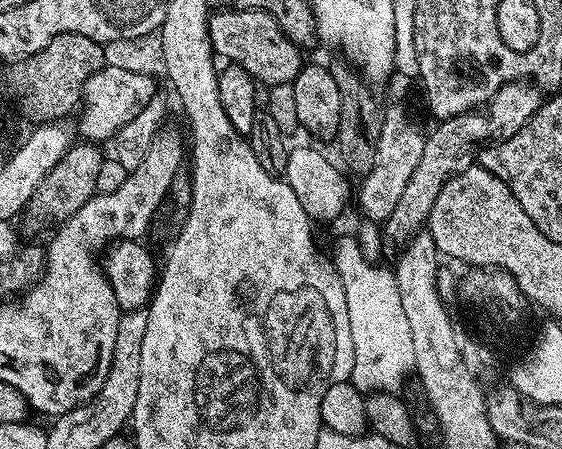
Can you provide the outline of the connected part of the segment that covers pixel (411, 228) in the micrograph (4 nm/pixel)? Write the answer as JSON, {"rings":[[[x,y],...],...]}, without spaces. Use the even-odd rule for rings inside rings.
{"rings":[[[531,81],[511,82],[495,91],[480,108],[438,121],[434,130],[430,129],[426,133],[423,156],[415,172],[411,172],[411,180],[407,180],[407,188],[403,188],[399,204],[395,204],[395,212],[391,212],[391,216],[384,220],[384,245],[389,248],[404,247],[414,234],[424,231],[431,216],[431,207],[443,189],[443,184],[447,184],[451,176],[475,165],[486,146],[511,140],[511,136],[515,136],[515,132],[519,132],[519,128],[523,128],[531,116],[535,116],[542,101],[543,90],[540,86]]]}

